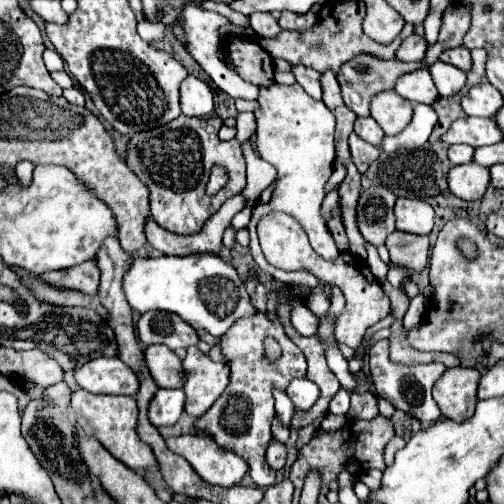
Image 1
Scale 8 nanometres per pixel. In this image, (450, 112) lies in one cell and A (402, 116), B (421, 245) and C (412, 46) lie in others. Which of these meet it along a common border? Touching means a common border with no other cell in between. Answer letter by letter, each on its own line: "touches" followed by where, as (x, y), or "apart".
A: apart
B: apart
C: apart

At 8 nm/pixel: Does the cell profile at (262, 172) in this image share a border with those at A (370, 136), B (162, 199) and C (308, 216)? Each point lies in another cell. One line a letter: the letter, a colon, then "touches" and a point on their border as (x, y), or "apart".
A: apart
B: touches (246, 168)
C: touches (272, 181)

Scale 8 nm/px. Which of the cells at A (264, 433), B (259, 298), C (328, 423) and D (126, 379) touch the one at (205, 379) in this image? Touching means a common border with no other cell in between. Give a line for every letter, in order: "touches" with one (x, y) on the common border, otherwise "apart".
A: touches (221, 394)
B: apart
C: apart
D: apart

